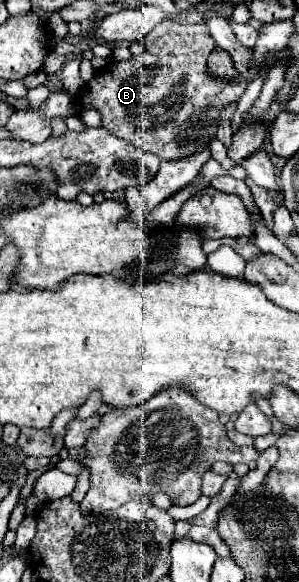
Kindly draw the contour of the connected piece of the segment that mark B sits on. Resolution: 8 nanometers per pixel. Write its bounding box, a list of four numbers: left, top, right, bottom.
[73,19,247,161]

